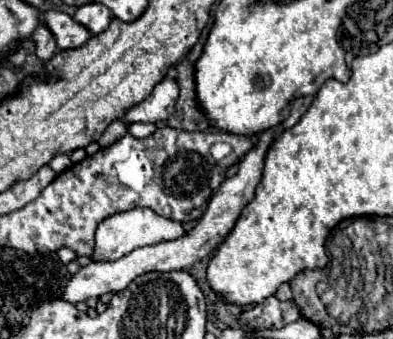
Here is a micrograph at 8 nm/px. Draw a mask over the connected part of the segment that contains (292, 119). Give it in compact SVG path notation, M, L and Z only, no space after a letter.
M308 95L308 97L298 97L298 99L294 99L294 101L292 101L292 111L290 111L288 119L282 123L282 127L284 127L284 129L294 127L294 125L298 123L298 119L308 111L310 103L312 103L312 97L310 97L310 95Z

